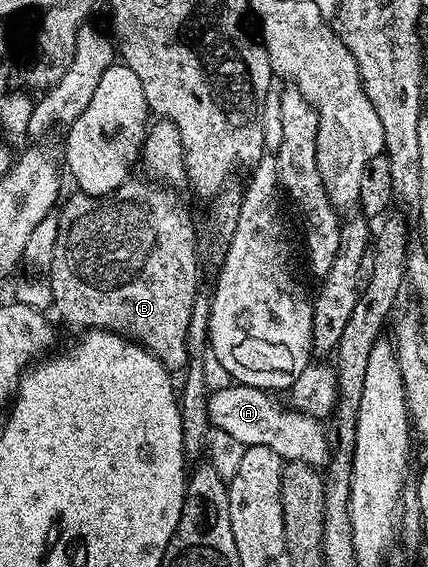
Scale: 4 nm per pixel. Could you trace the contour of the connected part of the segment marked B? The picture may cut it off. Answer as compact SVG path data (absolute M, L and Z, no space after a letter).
M128 179L116 191L106 193L102 197L89 197L81 191L74 191L74 194L66 201L66 206L58 213L59 234L56 235L55 246L49 257L50 277L48 284L51 289L52 309L62 316L66 325L71 325L77 331L88 329L108 329L112 333L121 333L122 336L130 338L144 346L156 359L160 359L163 365L171 371L185 370L190 356L188 355L188 318L192 313L192 303L199 294L198 289L198 253L194 250L194 225L190 222L185 211L178 206L178 197L169 193L167 186L162 183L155 183L153 180L134 181Z

